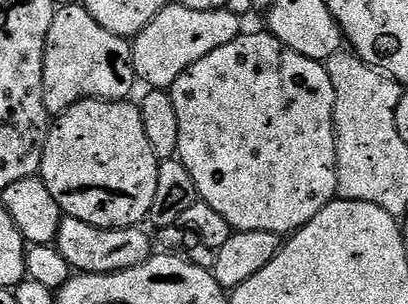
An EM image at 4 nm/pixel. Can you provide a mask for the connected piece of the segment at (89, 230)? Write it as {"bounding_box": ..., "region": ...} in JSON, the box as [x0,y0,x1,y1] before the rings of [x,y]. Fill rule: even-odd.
{"bounding_box":[56,217,152,274],"region":[[[63,217],[56,243],[60,256],[68,260],[71,271],[80,274],[111,274],[124,272],[128,268],[136,268],[144,264],[152,256],[152,238],[138,226],[101,230],[92,224],[84,224],[84,220]]]}

